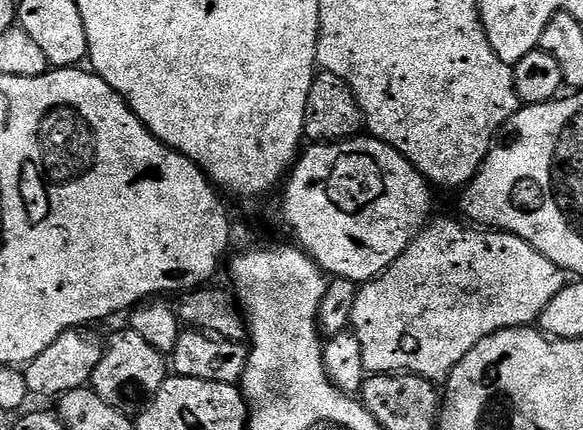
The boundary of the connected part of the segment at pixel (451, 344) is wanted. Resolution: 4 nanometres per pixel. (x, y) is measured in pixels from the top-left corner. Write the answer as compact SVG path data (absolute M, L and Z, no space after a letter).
M440 218L437 222L435 220L429 221L404 249L402 256L398 256L398 260L394 260L394 264L390 264L390 268L386 268L378 277L372 279L371 282L363 283L357 289L351 329L356 335L358 344L362 344L364 369L369 375L403 372L421 374L422 377L430 379L431 382L443 383L448 377L448 371L453 370L464 359L466 352L473 350L482 340L486 340L486 336L515 326L532 326L539 319L541 312L546 308L546 304L550 304L550 300L554 300L554 296L558 296L558 292L562 292L562 288L566 285L565 271L555 266L550 260L546 260L546 256L542 256L526 240L513 234L505 234L502 230L477 228L475 225L460 222L455 222L452 218Z

